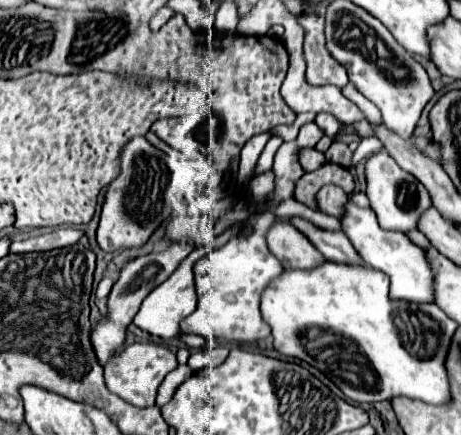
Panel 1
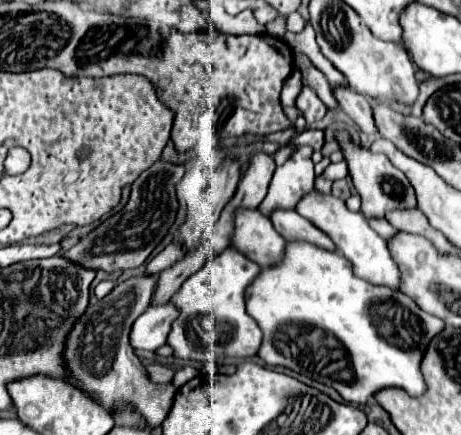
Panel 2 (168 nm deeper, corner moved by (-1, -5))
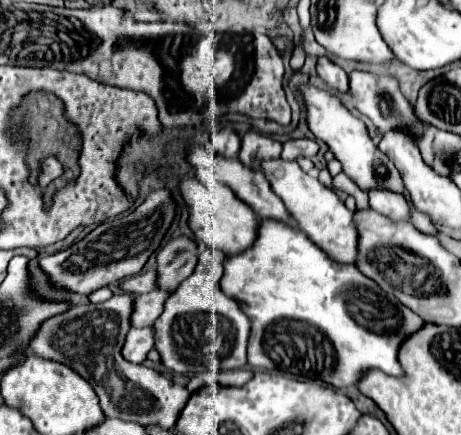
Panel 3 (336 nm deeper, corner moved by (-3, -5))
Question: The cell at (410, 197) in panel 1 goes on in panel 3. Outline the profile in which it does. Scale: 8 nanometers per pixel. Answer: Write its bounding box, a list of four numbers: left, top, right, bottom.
[298,84,404,192]

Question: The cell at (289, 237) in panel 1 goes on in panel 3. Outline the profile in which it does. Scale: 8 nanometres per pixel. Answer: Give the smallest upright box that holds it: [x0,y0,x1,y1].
[178,174,258,254]

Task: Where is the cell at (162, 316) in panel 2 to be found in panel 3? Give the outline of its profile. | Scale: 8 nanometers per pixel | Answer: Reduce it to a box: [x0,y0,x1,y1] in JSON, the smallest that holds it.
[122,328,154,364]

